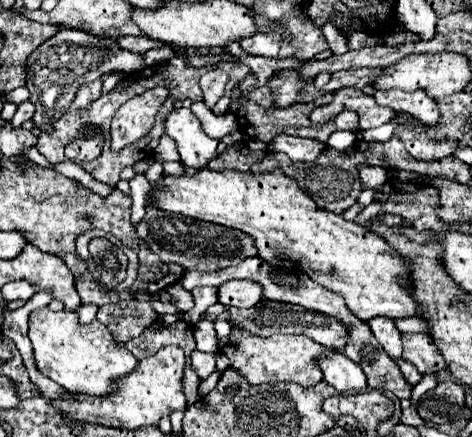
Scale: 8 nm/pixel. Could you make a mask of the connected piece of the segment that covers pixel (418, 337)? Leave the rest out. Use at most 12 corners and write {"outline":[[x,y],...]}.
{"outline":[[425,332],[403,334],[403,360],[419,374],[445,368]]}

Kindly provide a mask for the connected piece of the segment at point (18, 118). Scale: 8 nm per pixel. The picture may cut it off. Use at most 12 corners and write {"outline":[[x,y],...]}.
{"outline":[[21,102],[13,126],[21,126],[33,116],[33,102]]}

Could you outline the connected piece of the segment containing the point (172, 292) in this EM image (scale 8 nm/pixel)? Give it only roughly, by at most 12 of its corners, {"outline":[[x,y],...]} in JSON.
{"outline":[[179,282],[169,290],[177,310],[191,310],[191,292]]}

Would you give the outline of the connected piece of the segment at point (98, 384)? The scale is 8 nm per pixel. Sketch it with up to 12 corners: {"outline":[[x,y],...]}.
{"outline":[[33,310],[37,370],[105,396],[137,364],[99,320]]}

